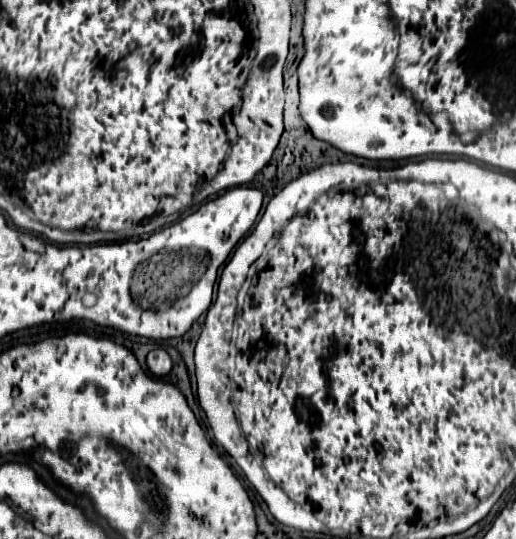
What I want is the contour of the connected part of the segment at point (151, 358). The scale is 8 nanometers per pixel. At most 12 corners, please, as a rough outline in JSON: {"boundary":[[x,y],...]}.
{"boundary":[[163,349],[147,355],[147,369],[155,377],[171,371],[171,357]]}

